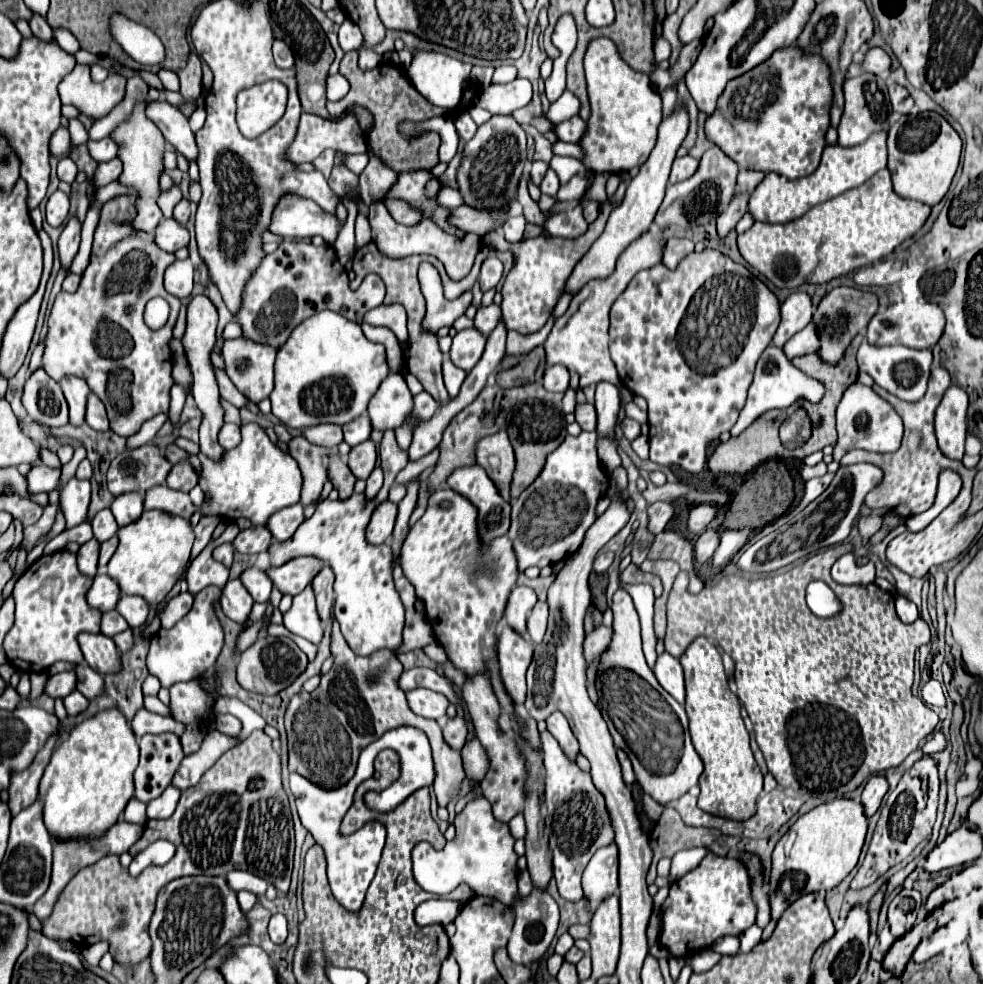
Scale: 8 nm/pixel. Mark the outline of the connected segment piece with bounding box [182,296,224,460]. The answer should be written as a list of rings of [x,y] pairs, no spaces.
[[[192,296],[190,304],[188,304],[188,316],[186,316],[186,332],[182,336],[182,344],[186,350],[186,360],[192,372],[192,388],[190,394],[196,400],[196,406],[202,410],[202,424],[200,424],[200,450],[216,460],[222,458],[224,448],[220,448],[218,444],[218,430],[224,424],[224,408],[220,404],[220,390],[218,390],[218,382],[216,382],[216,374],[214,374],[214,366],[210,362],[210,354],[212,348],[216,344],[216,322],[218,322],[218,312],[214,308],[214,304],[210,302],[208,296]]]

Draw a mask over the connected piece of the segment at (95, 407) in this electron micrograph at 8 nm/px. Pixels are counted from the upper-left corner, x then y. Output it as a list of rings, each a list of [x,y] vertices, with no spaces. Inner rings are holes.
[[[88,394],[88,406],[86,406],[86,424],[94,430],[108,430],[108,418],[106,418],[106,410],[104,404],[100,402],[100,398],[96,398],[96,394]]]

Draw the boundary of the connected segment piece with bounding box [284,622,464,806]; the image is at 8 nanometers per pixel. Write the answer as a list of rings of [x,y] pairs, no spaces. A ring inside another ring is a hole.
[[[334,622],[334,628],[332,628],[332,654],[336,656],[334,658],[334,666],[328,674],[322,674],[322,682],[320,686],[310,692],[310,694],[304,694],[302,696],[302,704],[296,706],[296,704],[290,704],[286,708],[286,716],[284,716],[284,726],[286,726],[286,734],[288,734],[288,770],[290,772],[298,772],[300,776],[308,778],[310,782],[314,782],[316,786],[322,786],[326,790],[334,790],[336,786],[344,786],[356,772],[356,764],[358,764],[358,756],[360,756],[360,750],[366,748],[368,744],[372,744],[374,740],[378,740],[384,732],[388,730],[394,730],[394,728],[400,728],[400,726],[412,726],[412,728],[418,728],[422,730],[428,740],[430,740],[430,746],[432,746],[432,758],[434,758],[434,764],[436,764],[436,784],[434,784],[434,792],[436,792],[436,798],[438,798],[438,804],[440,806],[446,806],[452,796],[456,796],[458,788],[460,788],[460,782],[464,780],[464,770],[462,770],[462,762],[460,762],[460,754],[456,750],[452,750],[444,738],[442,738],[442,730],[438,726],[436,720],[428,720],[428,718],[422,718],[422,716],[416,716],[408,704],[406,704],[406,696],[404,692],[400,690],[400,686],[396,686],[398,678],[403,672],[403,666],[397,657],[390,650],[378,650],[376,654],[370,654],[370,656],[356,656],[350,646],[346,644],[344,636],[340,634],[340,628],[338,628],[338,622]],[[368,672],[380,672],[380,678],[374,682],[374,684],[368,684],[366,682],[366,676]],[[344,732],[346,732],[346,738],[348,738],[348,746],[350,746],[350,764],[346,762],[344,764]]]

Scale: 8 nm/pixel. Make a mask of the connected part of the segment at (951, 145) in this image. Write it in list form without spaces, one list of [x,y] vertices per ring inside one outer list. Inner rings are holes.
[[[920,112],[902,116],[888,132],[888,170],[892,174],[894,192],[902,198],[922,204],[938,204],[950,188],[960,162],[962,140],[956,130],[936,112]]]

